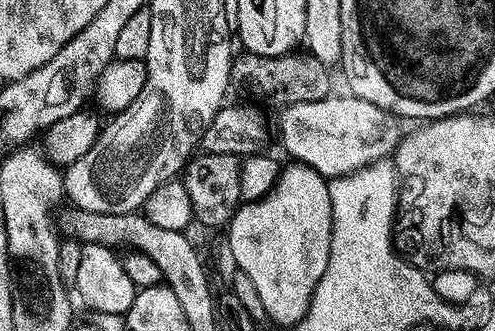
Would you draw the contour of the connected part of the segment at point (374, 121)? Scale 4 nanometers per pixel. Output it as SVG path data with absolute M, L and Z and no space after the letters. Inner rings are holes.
M331 95L318 102L304 102L297 105L289 105L283 110L280 117L280 141L284 149L289 153L293 162L314 167L322 176L329 179L341 177L347 173L353 173L373 165L376 161L383 161L395 154L396 148L400 146L401 139L406 135L401 118L395 113L386 111L374 103L366 103L366 99L345 95L337 97Z

